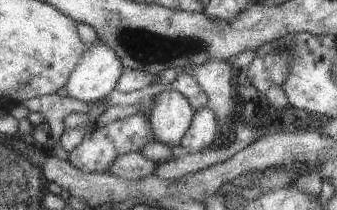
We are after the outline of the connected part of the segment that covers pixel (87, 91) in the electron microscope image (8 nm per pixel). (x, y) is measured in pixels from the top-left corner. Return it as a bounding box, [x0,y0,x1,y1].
[66,39,127,101]

